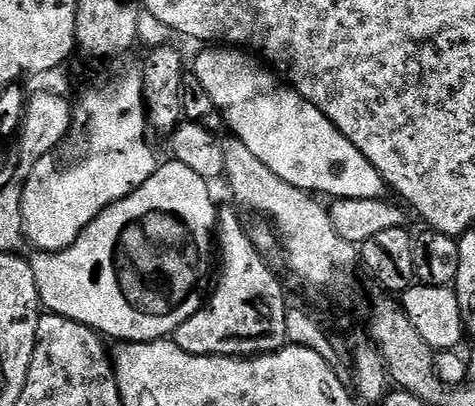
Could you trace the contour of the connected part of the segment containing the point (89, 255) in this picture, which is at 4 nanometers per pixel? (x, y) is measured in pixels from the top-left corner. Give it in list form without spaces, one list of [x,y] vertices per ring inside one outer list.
[[[176,161],[168,162],[162,162],[158,166],[157,172],[146,183],[139,185],[139,189],[135,189],[127,198],[112,203],[103,213],[99,213],[99,217],[95,217],[95,221],[91,221],[91,225],[87,225],[87,229],[83,229],[83,233],[79,233],[77,240],[67,249],[43,251],[30,256],[29,265],[33,274],[35,274],[35,285],[39,291],[41,306],[46,312],[62,315],[71,321],[79,321],[110,340],[112,340],[111,338],[117,339],[113,341],[149,343],[152,339],[172,336],[173,332],[179,329],[179,325],[183,325],[183,321],[187,321],[197,311],[201,310],[206,302],[207,292],[211,287],[211,279],[209,283],[209,262],[212,259],[214,262],[215,259],[215,232],[217,230],[219,207],[213,204],[213,195],[209,192],[210,184],[203,177],[186,165]]]

